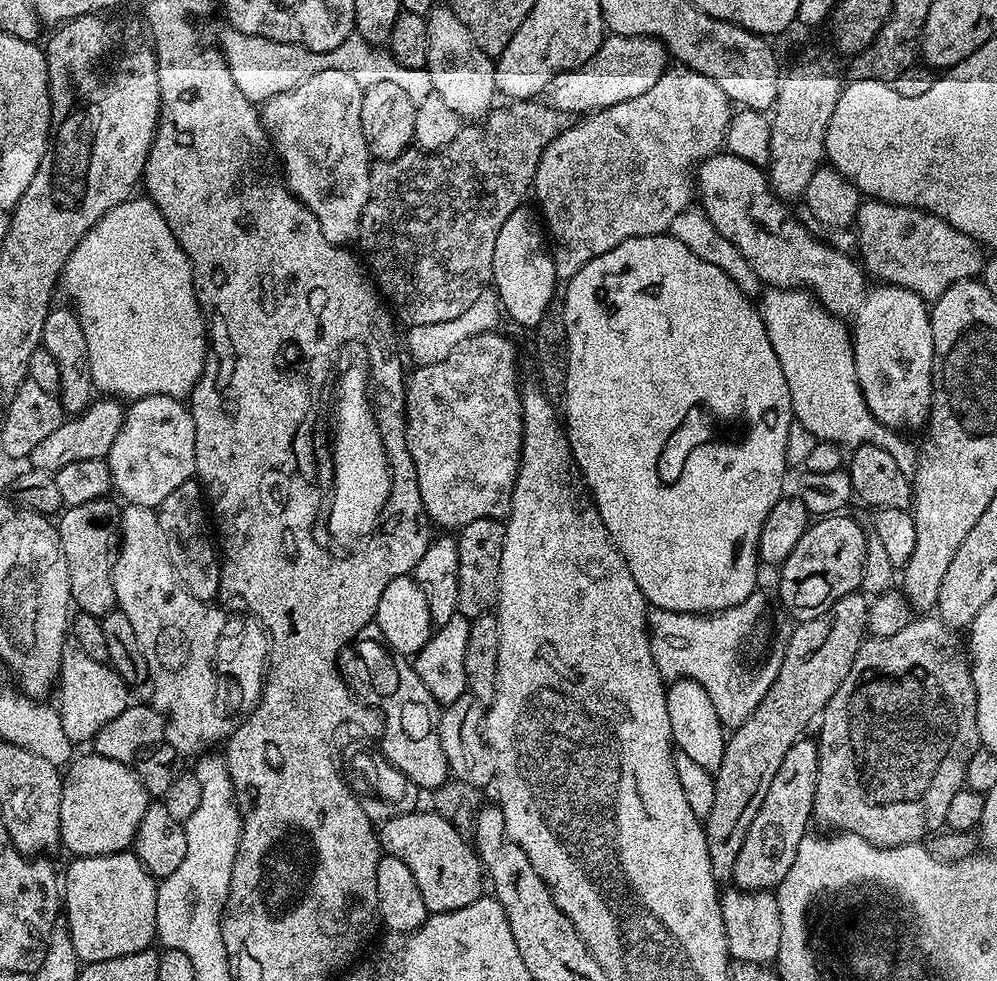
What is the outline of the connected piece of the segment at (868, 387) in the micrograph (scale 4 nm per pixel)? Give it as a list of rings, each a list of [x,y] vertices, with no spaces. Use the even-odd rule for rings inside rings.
[[[721,150],[717,152],[715,156],[707,156],[707,158],[698,165],[694,173],[694,188],[698,193],[699,207],[704,209],[704,213],[710,218],[710,222],[714,222],[714,230],[718,230],[718,234],[722,234],[722,238],[730,238],[730,242],[734,242],[734,246],[738,246],[738,250],[742,250],[742,258],[746,258],[746,262],[750,262],[750,270],[754,270],[754,274],[758,274],[761,285],[767,286],[768,288],[799,288],[801,290],[807,290],[820,301],[821,306],[823,306],[826,311],[832,313],[833,316],[847,318],[850,321],[852,353],[854,354],[854,366],[856,367],[856,382],[862,390],[864,401],[870,410],[870,414],[874,414],[876,421],[893,430],[916,428],[919,424],[920,427],[927,425],[928,405],[932,402],[932,355],[934,354],[934,346],[932,345],[932,318],[929,305],[925,300],[918,294],[914,294],[910,290],[899,288],[893,284],[881,283],[879,286],[876,286],[880,288],[872,288],[867,292],[867,290],[864,289],[864,280],[866,281],[865,269],[861,267],[855,259],[852,261],[846,253],[839,252],[838,249],[831,248],[830,245],[823,244],[820,240],[815,240],[815,238],[804,229],[803,222],[788,209],[791,207],[772,191],[772,186],[768,182],[765,169],[759,164],[751,164],[743,160],[740,156],[734,155],[733,152]]]

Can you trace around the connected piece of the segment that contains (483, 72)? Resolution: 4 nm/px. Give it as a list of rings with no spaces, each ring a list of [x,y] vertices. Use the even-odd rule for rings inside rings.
[[[450,6],[433,7],[428,13],[428,63],[426,65],[432,79],[432,91],[450,110],[462,118],[483,118],[492,111],[497,99],[496,66],[493,57],[480,49],[478,42],[470,38],[470,30],[462,26],[458,14]]]

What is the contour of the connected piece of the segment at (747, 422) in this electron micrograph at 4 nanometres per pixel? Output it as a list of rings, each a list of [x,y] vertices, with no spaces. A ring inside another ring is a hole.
[[[671,234],[639,236],[624,240],[618,246],[614,246],[614,250],[606,250],[606,254],[586,262],[586,266],[582,266],[582,270],[578,270],[578,274],[574,274],[574,278],[567,281],[565,288],[568,289],[562,293],[562,299],[564,317],[566,318],[566,334],[568,335],[568,373],[566,374],[566,394],[562,401],[562,407],[564,407],[564,412],[562,408],[562,423],[568,433],[570,450],[574,454],[576,465],[580,468],[580,474],[583,476],[585,484],[588,485],[592,499],[596,501],[598,514],[602,518],[610,538],[616,543],[616,549],[622,554],[626,566],[630,566],[630,574],[634,574],[634,582],[638,582],[638,590],[642,590],[645,600],[651,607],[662,610],[711,614],[738,606],[757,591],[756,575],[762,571],[760,555],[758,554],[758,538],[762,534],[762,522],[766,522],[766,514],[770,514],[770,510],[774,510],[774,502],[778,502],[786,492],[784,471],[789,471],[790,468],[786,458],[786,434],[794,422],[792,403],[790,402],[790,386],[786,386],[786,374],[782,374],[778,354],[774,354],[774,346],[770,346],[770,338],[766,334],[766,326],[760,317],[759,307],[749,297],[744,296],[742,290],[738,290],[738,286],[734,286],[732,279],[722,270],[718,270],[718,266],[710,266],[710,262],[702,262],[702,258],[698,258],[698,254],[694,254],[694,250],[686,250],[686,246],[682,246],[682,242],[675,240]],[[664,460],[680,460],[680,468],[673,470],[669,480],[660,473],[668,468],[668,464]]]

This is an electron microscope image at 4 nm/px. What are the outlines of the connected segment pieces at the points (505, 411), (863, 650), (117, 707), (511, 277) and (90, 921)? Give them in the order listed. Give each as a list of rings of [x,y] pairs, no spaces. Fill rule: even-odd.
[[[499,331],[478,334],[456,348],[442,362],[422,364],[415,369],[416,373],[409,375],[406,380],[404,393],[404,417],[406,418],[406,442],[410,446],[410,458],[414,458],[414,470],[418,470],[418,490],[422,494],[422,506],[426,506],[426,514],[433,525],[444,530],[459,530],[470,522],[490,518],[491,520],[507,521],[512,509],[512,495],[520,469],[520,451],[522,450],[522,402],[520,401],[521,385],[516,385],[516,348],[500,336]]]
[[[914,618],[905,628],[898,630],[898,634],[872,636],[871,638],[865,639],[864,643],[860,645],[858,654],[854,658],[854,666],[850,666],[850,674],[846,674],[842,686],[838,686],[838,690],[834,690],[834,698],[830,698],[830,702],[825,706],[818,720],[818,725],[820,724],[820,736],[818,735],[816,749],[820,757],[818,758],[818,786],[816,787],[816,807],[814,809],[814,816],[817,821],[820,819],[822,823],[829,824],[829,826],[832,827],[829,829],[835,830],[836,832],[853,832],[854,834],[858,834],[862,838],[866,838],[866,842],[876,845],[877,848],[893,848],[899,844],[915,844],[923,841],[925,838],[931,837],[945,827],[944,819],[946,818],[946,809],[949,808],[950,802],[954,799],[954,794],[958,794],[960,789],[965,787],[966,766],[970,762],[970,758],[974,758],[976,749],[981,747],[980,735],[978,734],[978,718],[976,717],[976,691],[974,690],[974,682],[972,681],[970,657],[966,651],[965,641],[961,639],[961,637],[959,640],[956,636],[959,635],[957,635],[953,629],[945,625],[939,618]]]
[[[74,642],[65,643],[62,650],[58,677],[59,692],[58,711],[62,718],[62,726],[66,729],[66,736],[76,746],[91,742],[102,726],[113,721],[130,705],[130,685],[113,670],[111,664],[94,662],[94,658],[90,658],[90,654],[86,654],[86,650],[82,650],[82,646]]]
[[[526,204],[520,205],[506,218],[494,244],[492,275],[503,313],[530,330],[542,320],[549,302],[555,299],[554,290],[558,287],[558,281],[541,217],[533,207],[528,207]]]
[[[129,850],[106,854],[105,856],[77,856],[71,862],[73,864],[69,866],[68,873],[63,873],[62,876],[62,908],[66,913],[68,929],[74,938],[74,950],[78,950],[78,958],[84,964],[93,964],[94,962],[102,962],[110,958],[122,958],[126,954],[138,954],[145,951],[151,945],[148,943],[153,943],[156,940],[156,930],[158,927],[158,884],[153,876],[142,866],[142,862],[138,862],[136,853]]]

